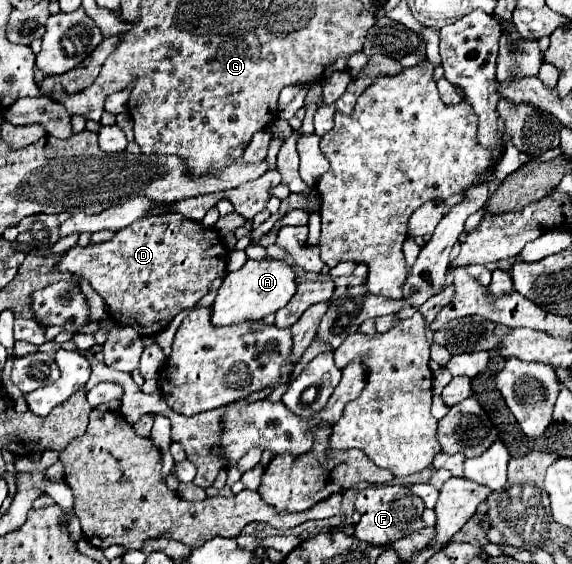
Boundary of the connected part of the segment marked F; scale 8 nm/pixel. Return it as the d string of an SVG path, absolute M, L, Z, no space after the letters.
M370 486L358 492L356 512L360 514L360 522L354 526L354 538L360 542L368 542L372 546L390 546L392 542L418 532L424 526L422 512L424 502L420 496L414 496L408 486Z

